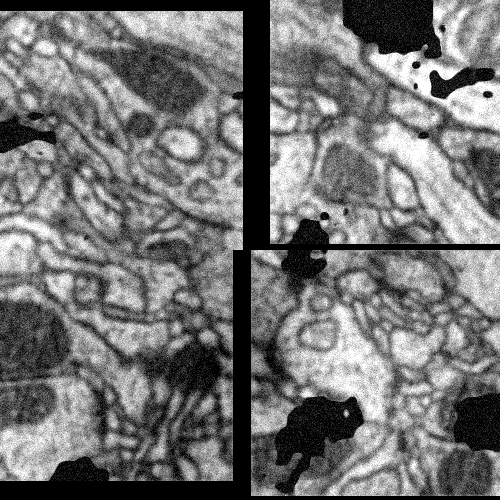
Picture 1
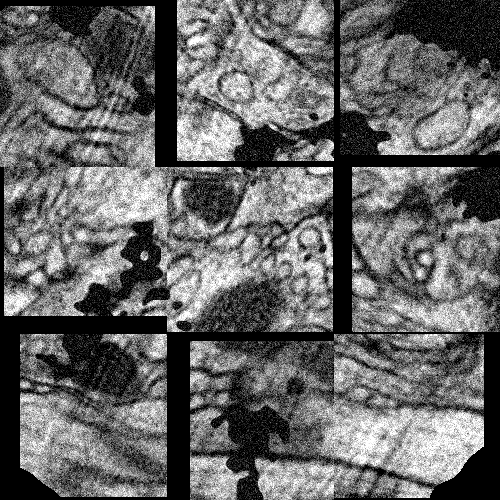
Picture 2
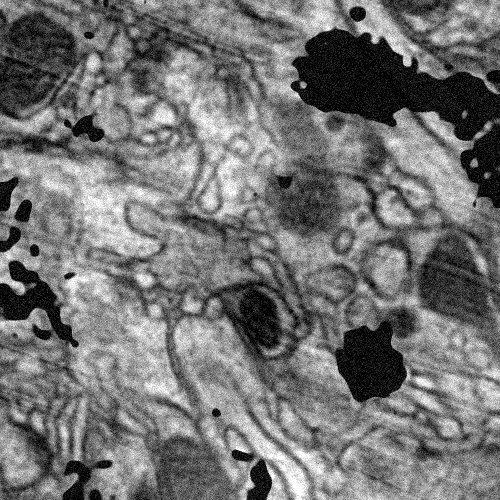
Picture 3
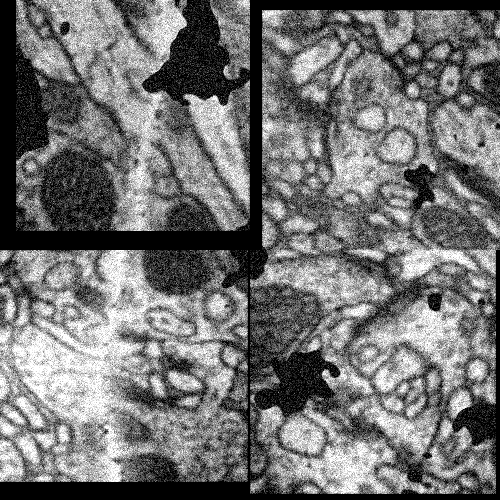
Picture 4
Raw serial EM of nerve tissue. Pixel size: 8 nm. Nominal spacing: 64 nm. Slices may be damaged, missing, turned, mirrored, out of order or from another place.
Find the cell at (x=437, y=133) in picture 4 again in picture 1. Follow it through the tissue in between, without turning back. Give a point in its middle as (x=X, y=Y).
(x=162, y=278)

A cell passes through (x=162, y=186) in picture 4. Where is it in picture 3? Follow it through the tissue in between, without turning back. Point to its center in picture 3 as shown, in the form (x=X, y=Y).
(x=433, y=218)

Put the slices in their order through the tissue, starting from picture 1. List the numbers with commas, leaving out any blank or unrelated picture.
1, 3, 2, 4

